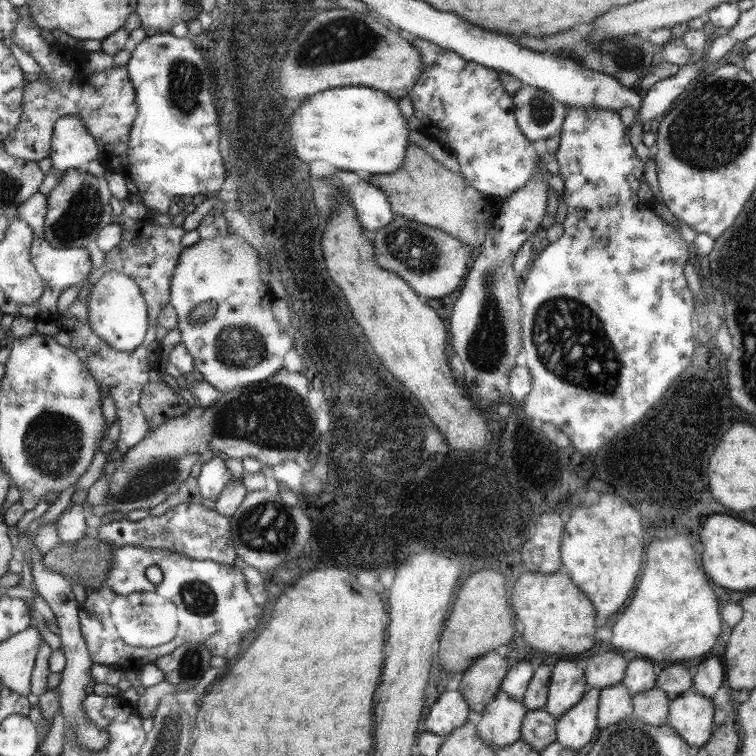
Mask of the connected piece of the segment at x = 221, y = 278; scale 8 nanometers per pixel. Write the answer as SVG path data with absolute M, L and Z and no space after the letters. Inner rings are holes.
M228 233L225 237L215 237L213 239L202 239L197 240L197 243L191 244L190 247L183 247L182 255L180 256L179 264L176 265L175 272L171 276L170 281L170 300L169 304L175 309L175 316L177 317L177 325L176 328L179 329L179 333L181 333L181 344L187 349L187 352L191 355L194 369L197 372L200 372L202 375L202 379L209 383L209 385L213 386L213 388L217 389L221 395L232 391L235 387L244 387L245 385L250 385L251 383L258 383L263 380L267 380L271 378L279 370L279 366L281 366L281 362L284 362L286 352L291 348L291 338L289 338L289 334L285 334L281 328L279 328L279 324L273 320L273 316L271 316L271 302L277 298L273 298L273 294L271 294L271 290L269 288L265 288L265 284L263 284L263 280L259 280L259 266L258 266L258 256L254 248L247 242L245 242L241 238L237 238L237 236ZM207 300L211 300L211 302L215 302L216 310L215 314L212 318L207 318L205 321L191 321L189 319L189 312L197 306L197 304L201 304L201 302L207 302Z

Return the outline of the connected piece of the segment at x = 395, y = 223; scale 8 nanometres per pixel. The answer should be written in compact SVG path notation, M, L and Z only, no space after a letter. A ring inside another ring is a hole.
M395 215L390 224L375 232L373 245L375 264L402 277L415 293L425 298L441 298L447 292L453 292L467 274L465 260L469 248L463 242L451 238L442 230L406 220L400 215Z

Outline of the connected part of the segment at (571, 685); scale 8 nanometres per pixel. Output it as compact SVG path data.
M557 657L552 666L554 671L551 672L549 695L544 709L555 720L578 704L587 690L584 672L577 670L575 663L575 660Z

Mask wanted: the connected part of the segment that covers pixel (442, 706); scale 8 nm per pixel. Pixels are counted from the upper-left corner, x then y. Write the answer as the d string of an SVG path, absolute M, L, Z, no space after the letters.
M444 691L429 708L423 721L423 731L445 738L455 728L462 727L472 717L465 698L458 691Z

